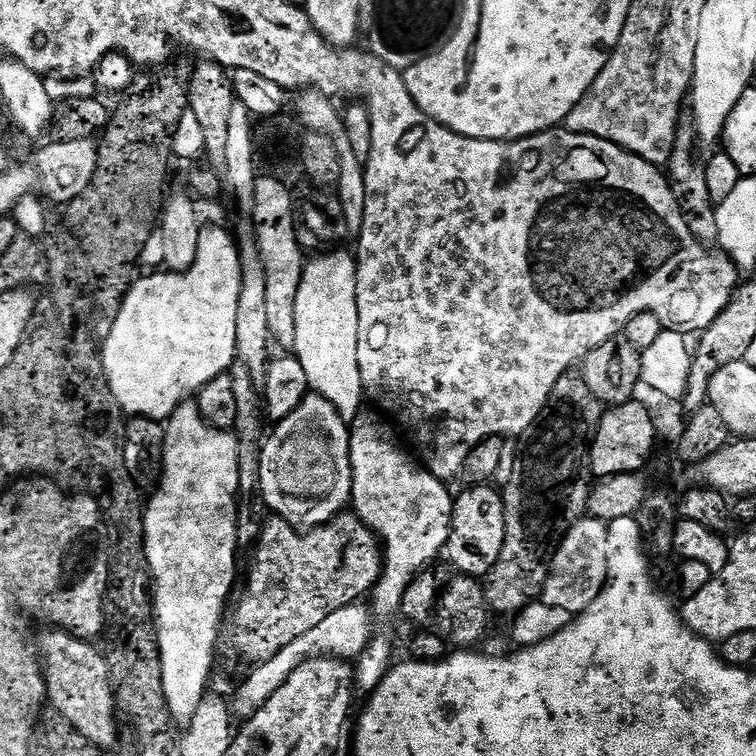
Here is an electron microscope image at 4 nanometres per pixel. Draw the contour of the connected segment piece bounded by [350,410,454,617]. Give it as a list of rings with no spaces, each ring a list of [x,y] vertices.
[[[362,410],[350,421],[350,458],[352,462],[352,498],[350,501],[355,515],[362,523],[375,532],[382,541],[384,569],[380,571],[380,580],[370,593],[370,608],[377,617],[396,616],[400,611],[402,594],[406,594],[406,586],[414,582],[419,572],[424,571],[437,559],[436,556],[448,547],[448,535],[452,529],[453,493],[448,493],[449,485],[430,474],[423,464],[411,455],[407,456],[398,445],[392,444],[396,436],[384,425],[385,417],[379,411]]]

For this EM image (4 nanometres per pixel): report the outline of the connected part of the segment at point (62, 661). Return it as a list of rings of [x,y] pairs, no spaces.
[[[44,630],[38,643],[38,655],[44,670],[44,686],[47,699],[55,711],[61,712],[73,723],[90,742],[100,749],[112,750],[116,744],[116,720],[118,709],[116,707],[116,693],[112,686],[112,671],[108,668],[107,655],[99,652],[95,643],[82,640],[79,636],[71,636],[63,630]]]

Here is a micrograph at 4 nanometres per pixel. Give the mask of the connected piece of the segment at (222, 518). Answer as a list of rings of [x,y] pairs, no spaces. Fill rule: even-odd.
[[[185,402],[174,410],[174,414],[168,417],[164,430],[164,470],[160,477],[158,487],[151,493],[144,510],[144,549],[148,565],[152,571],[154,581],[154,627],[156,641],[160,643],[160,657],[162,658],[162,684],[166,690],[166,702],[177,725],[188,726],[209,691],[208,679],[212,676],[212,663],[218,660],[218,645],[220,642],[220,629],[226,619],[226,609],[229,607],[228,595],[232,592],[232,583],[236,580],[236,513],[238,511],[238,493],[240,491],[240,479],[238,478],[238,442],[232,432],[223,432],[217,428],[211,428],[205,422],[195,403]]]

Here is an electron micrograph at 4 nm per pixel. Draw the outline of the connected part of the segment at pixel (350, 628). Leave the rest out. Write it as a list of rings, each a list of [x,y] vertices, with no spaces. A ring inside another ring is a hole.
[[[357,602],[342,606],[342,610],[334,610],[324,621],[318,622],[314,630],[307,634],[302,634],[302,638],[294,638],[290,646],[283,648],[274,658],[270,658],[264,664],[257,664],[251,669],[252,674],[248,681],[236,692],[236,702],[234,700],[234,712],[237,717],[247,718],[256,713],[256,709],[262,707],[284,682],[302,666],[302,662],[312,660],[316,656],[335,656],[349,662],[355,661],[364,652],[364,647],[372,640],[374,627],[372,620],[374,616],[367,607],[363,608],[363,603]]]

